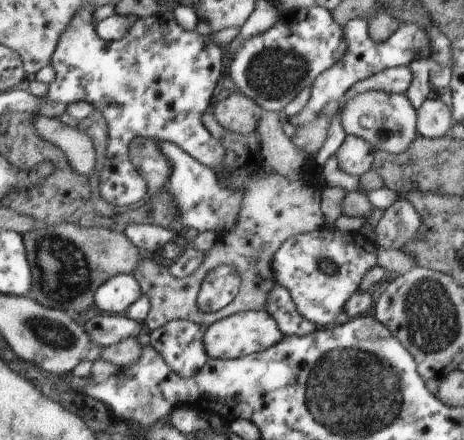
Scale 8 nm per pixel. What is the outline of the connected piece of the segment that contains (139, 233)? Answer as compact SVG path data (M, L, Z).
M129 223L124 231L138 248L155 255L160 253L163 246L176 234L174 230L156 223Z

